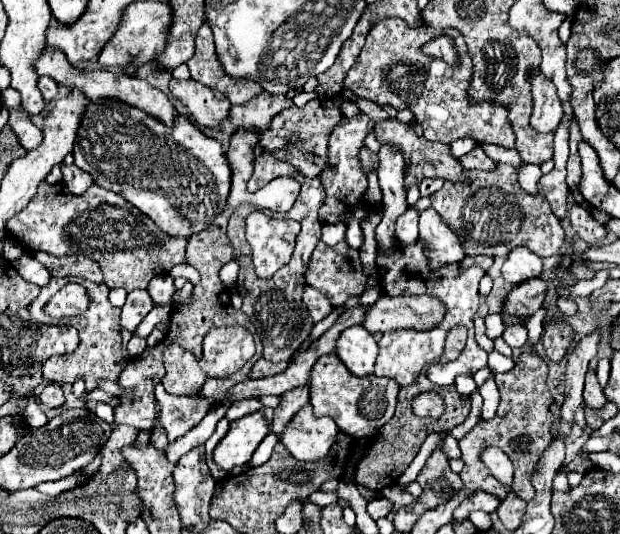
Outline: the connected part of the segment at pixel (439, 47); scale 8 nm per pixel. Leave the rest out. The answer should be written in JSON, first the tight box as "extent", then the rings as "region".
{"extent":[423,37,457,65],"region":[[[439,37],[439,39],[433,39],[429,41],[425,47],[423,47],[423,53],[427,55],[433,55],[433,57],[441,57],[445,63],[449,65],[457,65],[457,53],[455,53],[455,45],[453,45],[453,39],[449,37]]]}

